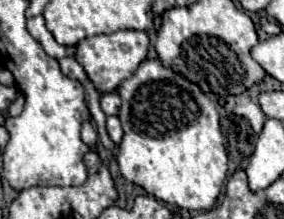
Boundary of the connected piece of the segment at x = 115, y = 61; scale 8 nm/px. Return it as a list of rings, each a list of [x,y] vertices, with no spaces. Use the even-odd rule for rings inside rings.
[[[123,29],[123,31],[115,31],[111,35],[95,35],[95,37],[83,39],[81,43],[75,45],[75,59],[77,59],[77,63],[83,65],[87,77],[93,81],[95,89],[99,93],[109,93],[109,91],[115,91],[123,79],[127,79],[135,73],[137,65],[147,57],[147,51],[149,51],[149,37],[145,31]]]

